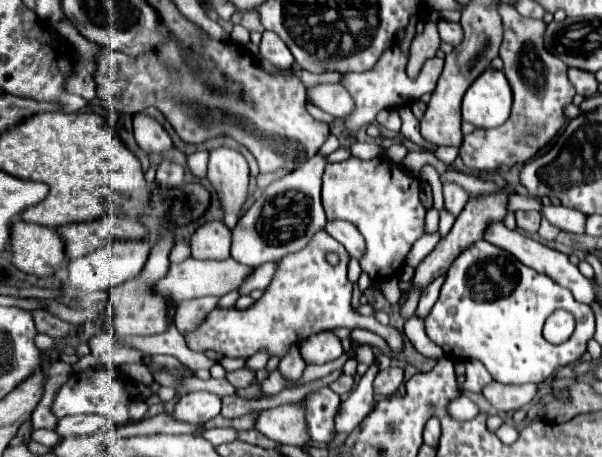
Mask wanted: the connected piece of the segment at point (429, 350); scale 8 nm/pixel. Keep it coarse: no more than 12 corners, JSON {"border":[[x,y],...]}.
{"border":[[412,316],[404,334],[414,348],[428,358],[442,358],[444,352],[428,338],[424,320]]}

